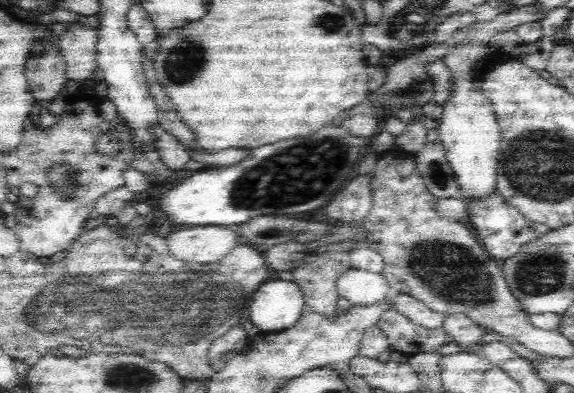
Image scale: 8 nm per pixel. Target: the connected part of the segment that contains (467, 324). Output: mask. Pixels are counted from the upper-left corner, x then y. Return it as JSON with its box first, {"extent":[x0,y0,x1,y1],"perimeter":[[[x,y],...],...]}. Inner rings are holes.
{"extent":[442,314,486,354],"perimeter":[[[448,314],[442,328],[462,352],[482,354],[486,330],[472,322],[465,314]]]}

